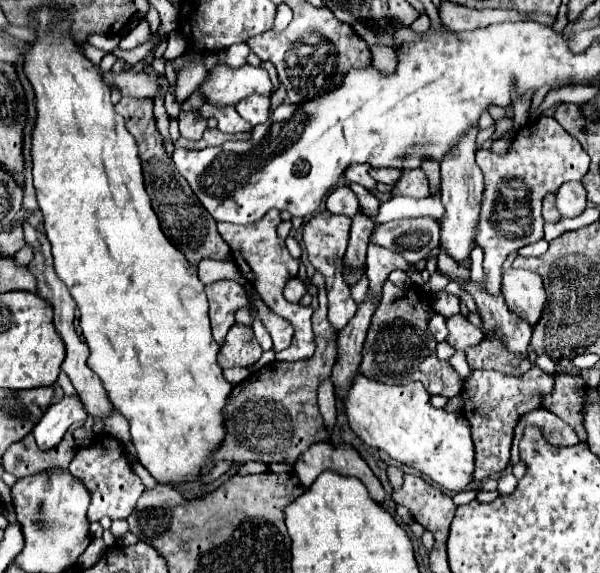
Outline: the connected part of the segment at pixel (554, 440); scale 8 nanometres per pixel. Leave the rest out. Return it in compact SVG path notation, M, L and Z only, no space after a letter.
M539 408L527 416L523 416L523 420L519 420L519 424L515 426L515 438L513 438L513 448L511 448L511 464L517 464L520 461L519 440L525 432L525 428L529 426L537 426L543 432L543 438L549 444L555 446L573 446L577 444L577 434L573 432L571 426L567 426L561 418L557 418L555 414L551 414L545 408Z

